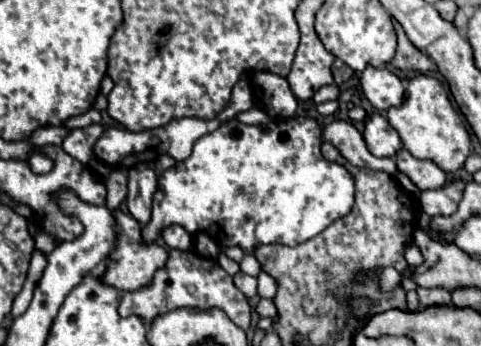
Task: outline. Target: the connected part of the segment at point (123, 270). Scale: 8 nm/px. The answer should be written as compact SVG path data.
M113 209L113 217L117 221L117 227L115 227L117 237L115 237L113 251L105 259L105 271L101 275L101 283L111 285L119 291L141 289L153 279L153 273L159 267L163 267L163 263L167 261L167 251L155 243L145 243L141 236L141 225L131 215L125 215L119 209Z

